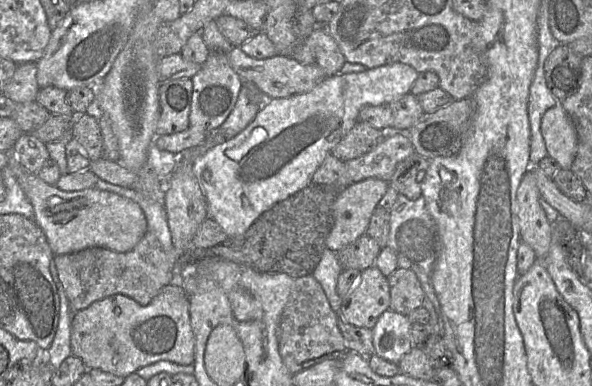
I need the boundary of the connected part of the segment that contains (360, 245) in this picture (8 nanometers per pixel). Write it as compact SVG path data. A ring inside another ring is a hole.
M367 234L336 252L342 269L357 269L363 271L374 265L381 247Z

